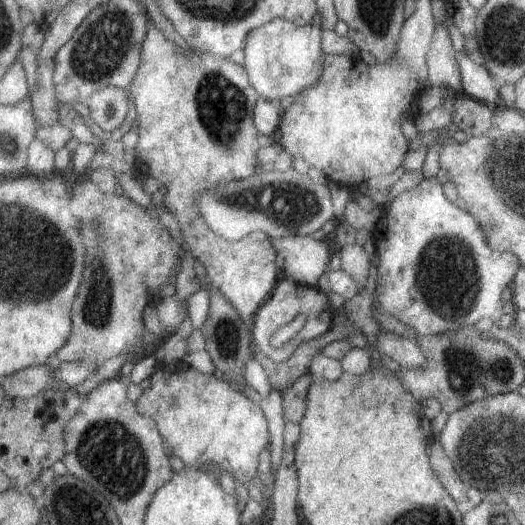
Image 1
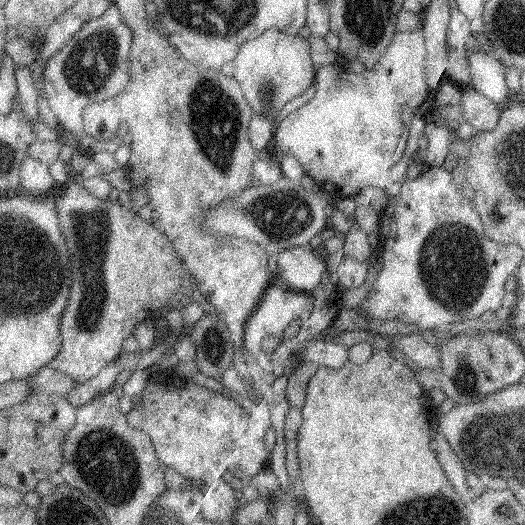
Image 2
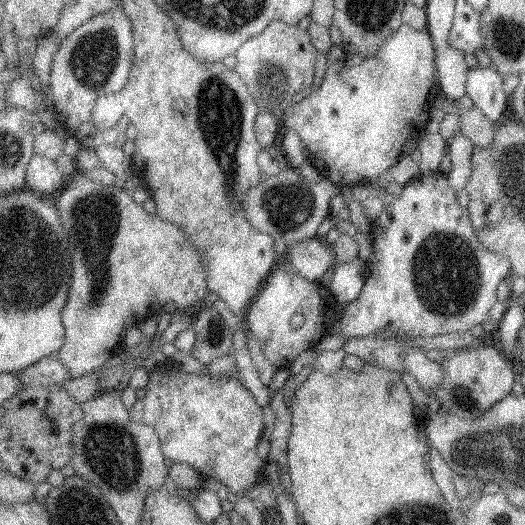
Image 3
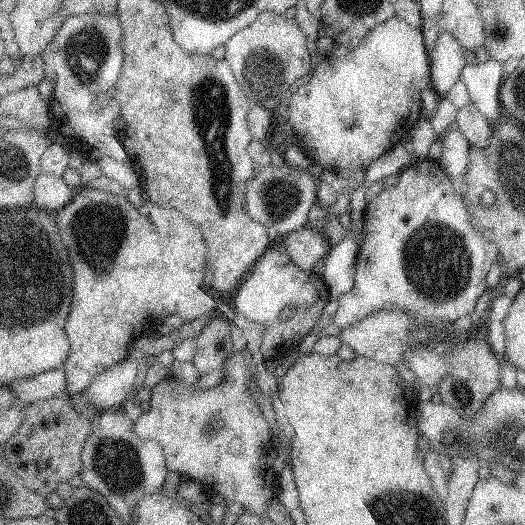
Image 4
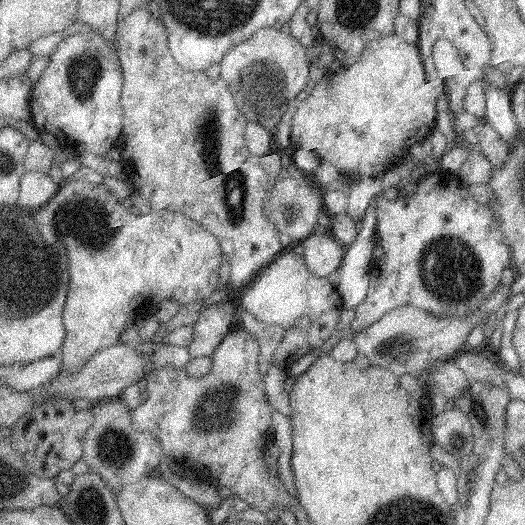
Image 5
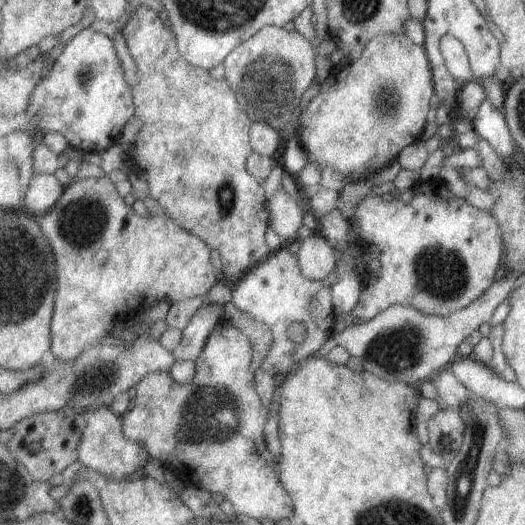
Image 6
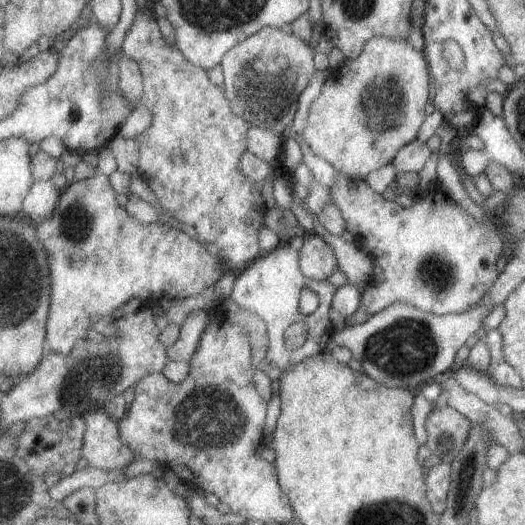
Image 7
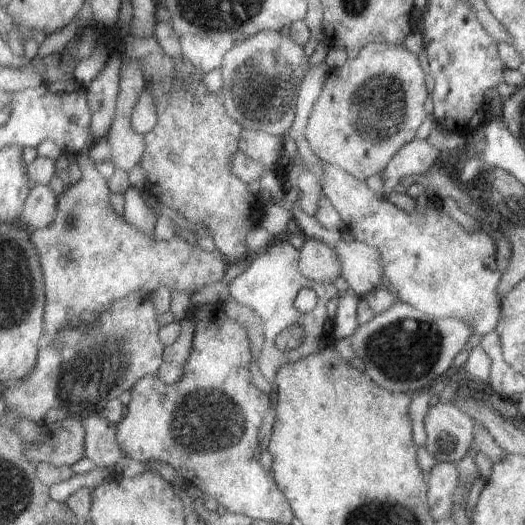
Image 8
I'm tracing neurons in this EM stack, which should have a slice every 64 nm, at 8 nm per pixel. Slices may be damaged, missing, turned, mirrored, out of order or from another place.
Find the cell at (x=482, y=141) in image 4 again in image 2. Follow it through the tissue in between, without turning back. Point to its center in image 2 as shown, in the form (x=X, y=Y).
(x=483, y=113)

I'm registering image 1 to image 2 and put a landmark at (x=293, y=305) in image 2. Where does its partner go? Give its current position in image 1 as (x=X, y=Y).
(x=299, y=295)

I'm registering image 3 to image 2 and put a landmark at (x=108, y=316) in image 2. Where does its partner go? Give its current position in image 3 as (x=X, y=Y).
(x=114, y=306)

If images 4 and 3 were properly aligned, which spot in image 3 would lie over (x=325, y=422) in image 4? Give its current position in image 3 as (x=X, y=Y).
(x=332, y=433)

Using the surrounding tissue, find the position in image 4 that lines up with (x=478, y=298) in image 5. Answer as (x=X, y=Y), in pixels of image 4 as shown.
(x=463, y=290)

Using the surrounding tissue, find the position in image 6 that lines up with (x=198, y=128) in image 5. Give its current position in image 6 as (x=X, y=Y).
(x=206, y=125)

